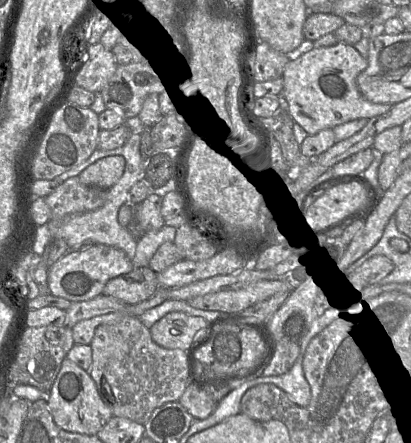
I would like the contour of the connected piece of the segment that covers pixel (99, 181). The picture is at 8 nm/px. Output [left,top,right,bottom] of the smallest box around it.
[79,155,126,189]

